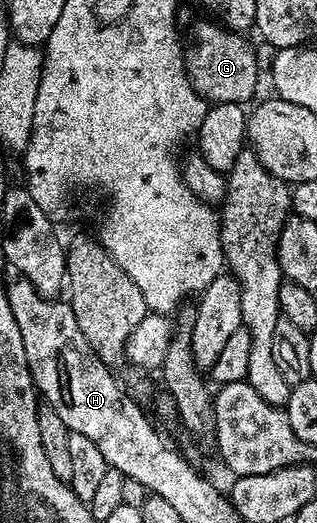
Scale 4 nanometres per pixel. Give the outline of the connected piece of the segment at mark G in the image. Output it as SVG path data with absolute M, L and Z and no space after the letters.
M202 23L195 33L198 45L186 55L188 74L199 96L207 102L218 104L234 102L241 105L255 95L258 89L258 59L253 47L244 39L243 34L219 24Z

